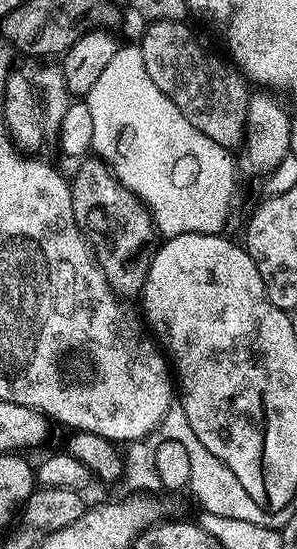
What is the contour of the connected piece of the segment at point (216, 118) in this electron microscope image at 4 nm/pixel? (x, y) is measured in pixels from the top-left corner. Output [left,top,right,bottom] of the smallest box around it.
[138,21,252,148]

